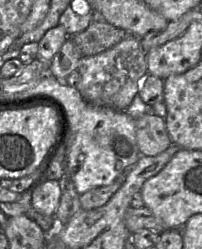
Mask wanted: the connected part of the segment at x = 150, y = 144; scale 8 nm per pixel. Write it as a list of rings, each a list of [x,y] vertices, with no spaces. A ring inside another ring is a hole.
[[[147,113],[136,119],[135,126],[137,146],[141,155],[158,155],[173,143],[166,129],[165,118]]]

